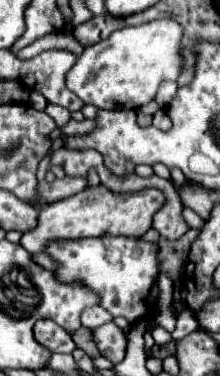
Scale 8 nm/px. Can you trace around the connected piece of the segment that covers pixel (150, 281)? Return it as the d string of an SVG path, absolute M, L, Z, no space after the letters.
M81 238L79 242L51 242L47 252L53 256L53 260L59 264L57 278L63 282L83 282L91 290L99 292L101 306L111 312L113 316L125 316L129 322L135 322L141 318L141 298L155 304L159 296L157 288L157 244L141 242L139 238Z

